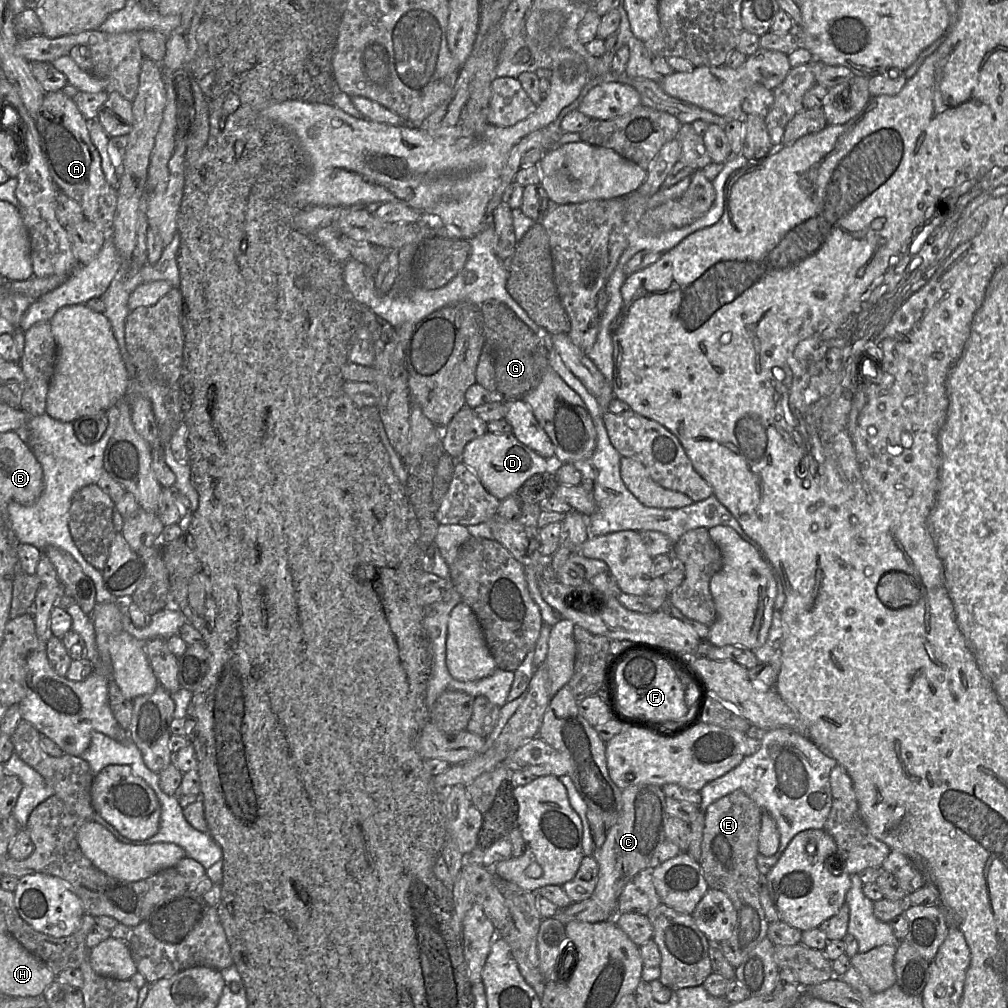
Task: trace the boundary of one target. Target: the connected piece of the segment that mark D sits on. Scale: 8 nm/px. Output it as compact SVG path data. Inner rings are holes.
M489 431L467 443L459 460L472 469L485 488L500 501L516 494L532 475L550 471L554 463L520 442L512 432Z

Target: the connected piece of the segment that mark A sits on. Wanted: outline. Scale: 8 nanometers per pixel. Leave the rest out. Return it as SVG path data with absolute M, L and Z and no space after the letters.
M61 90L45 93L34 121L42 154L55 185L80 205L84 219L109 230L115 215L117 191L104 177L101 158L90 139L87 120L73 98Z

